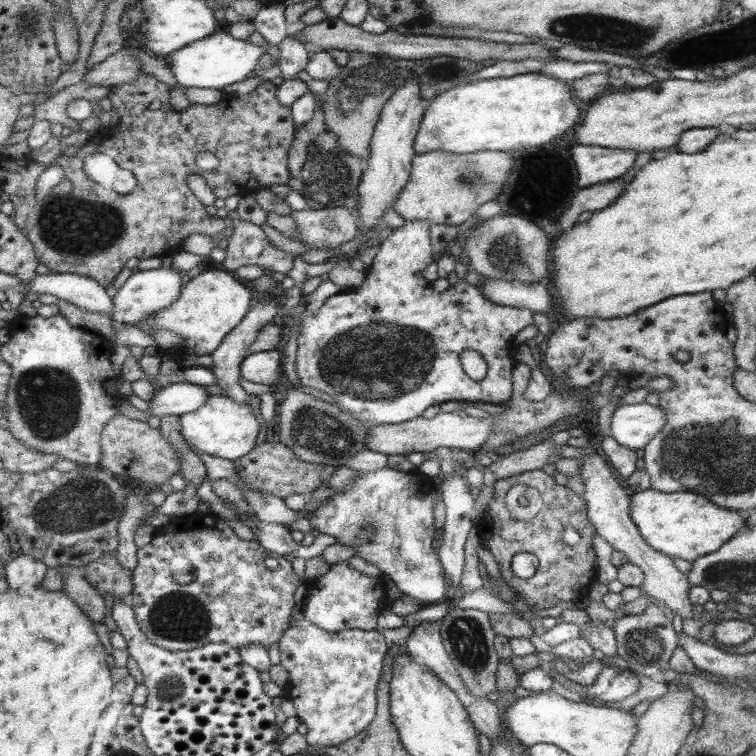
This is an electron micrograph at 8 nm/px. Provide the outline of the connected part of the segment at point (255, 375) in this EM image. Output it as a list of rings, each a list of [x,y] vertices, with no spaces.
[[[275,350],[249,353],[239,365],[240,377],[253,384],[271,387],[283,376],[281,366],[280,354]]]

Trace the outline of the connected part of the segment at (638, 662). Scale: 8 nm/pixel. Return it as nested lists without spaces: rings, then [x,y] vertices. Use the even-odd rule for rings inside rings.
[[[646,596],[650,602],[642,614],[626,615],[615,620],[613,624],[616,641],[615,656],[621,658],[628,669],[639,675],[656,678],[658,674],[668,668],[668,661],[672,658],[673,650],[678,641],[678,634],[673,631],[672,623],[665,618],[661,609],[655,606],[655,600]]]

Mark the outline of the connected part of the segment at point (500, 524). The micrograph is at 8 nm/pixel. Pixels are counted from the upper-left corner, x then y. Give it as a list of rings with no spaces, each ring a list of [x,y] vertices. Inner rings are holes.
[[[534,470],[504,479],[496,479],[492,486],[492,497],[481,515],[481,521],[479,521],[479,528],[481,528],[479,532],[483,532],[483,534],[492,534],[492,536],[483,536],[483,546],[485,546],[487,550],[491,550],[490,552],[498,563],[499,572],[504,582],[509,588],[513,588],[515,593],[518,593],[519,597],[524,599],[531,612],[539,612],[543,609],[555,607],[558,603],[567,602],[567,600],[573,601],[579,596],[579,592],[581,592],[581,594],[587,592],[587,586],[589,587],[589,584],[591,584],[593,578],[595,578],[595,574],[593,574],[593,570],[591,570],[591,568],[595,566],[595,552],[591,550],[593,526],[592,523],[589,522],[589,518],[587,518],[588,508],[583,497],[579,498],[579,496],[577,496],[575,492],[571,492],[570,489],[555,484],[555,480],[549,475],[549,492],[547,492],[547,488],[545,488],[545,492],[541,492],[542,507],[539,512],[528,521],[515,520],[509,516],[504,503],[504,496],[507,490],[509,490],[513,484],[526,483],[529,487],[531,487],[531,484],[541,484],[541,482],[543,482],[541,476],[545,476],[545,474],[541,474],[539,470]],[[565,528],[573,528],[575,532],[578,532],[580,539],[577,543],[573,545],[566,545],[563,543],[562,536]],[[518,552],[530,552],[537,557],[537,570],[530,578],[521,579],[515,576],[511,571],[511,558]]]

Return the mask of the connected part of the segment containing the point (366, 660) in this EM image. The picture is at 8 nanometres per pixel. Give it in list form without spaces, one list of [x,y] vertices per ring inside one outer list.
[[[301,619],[285,630],[277,650],[279,665],[287,671],[283,695],[293,702],[295,716],[307,728],[304,738],[308,747],[338,746],[364,731],[375,714],[375,687],[382,674],[383,660],[388,654],[387,644],[381,634],[375,630],[341,630],[333,633]]]

